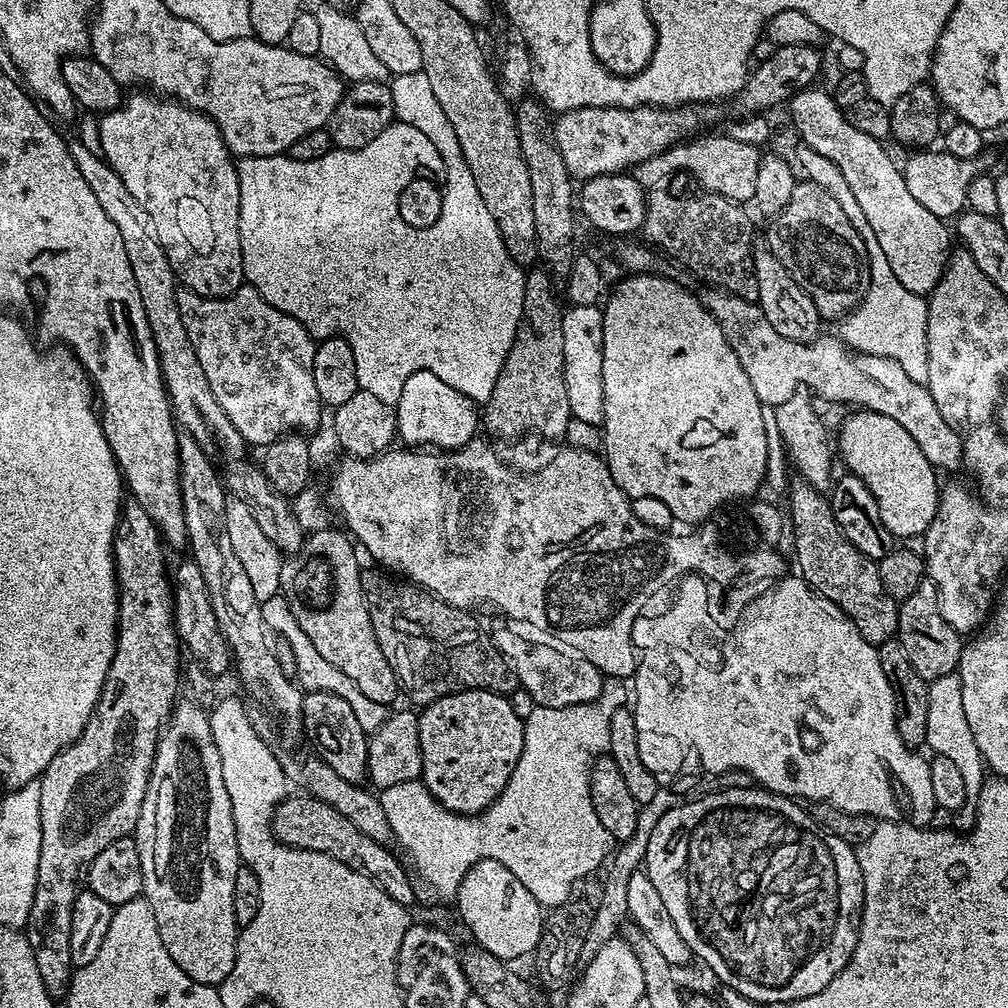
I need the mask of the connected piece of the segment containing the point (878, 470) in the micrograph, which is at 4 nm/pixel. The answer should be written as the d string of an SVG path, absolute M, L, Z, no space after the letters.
M867 410L853 411L853 416L840 428L840 454L838 456L848 463L847 471L856 476L874 494L874 502L878 502L878 510L882 514L882 522L886 522L886 530L894 538L900 536L923 537L924 532L930 526L934 514L940 505L941 485L936 485L937 469L933 468L931 462L918 450L918 442L894 422L894 418L886 418L886 414L869 412Z

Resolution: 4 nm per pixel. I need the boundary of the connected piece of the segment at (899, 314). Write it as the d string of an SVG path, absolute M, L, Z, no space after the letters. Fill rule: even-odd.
M805 146L798 147L795 163L800 163L799 171L807 179L813 180L830 192L831 197L842 206L843 213L850 218L854 230L864 240L868 251L868 289L859 304L843 317L839 325L839 339L845 341L854 352L865 352L871 356L886 356L896 360L914 378L914 382L927 385L928 382L928 339L926 338L926 326L928 325L928 302L920 293L911 293L902 286L894 276L894 272L887 262L886 256L879 246L873 230L870 228L869 219L861 209L861 203L854 198L850 185L842 176L842 170L829 158L818 151ZM860 340L888 340L888 344L863 344Z

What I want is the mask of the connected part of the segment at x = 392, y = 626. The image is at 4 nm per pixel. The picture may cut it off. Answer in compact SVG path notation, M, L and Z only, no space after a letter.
M384 570L365 571L364 594L368 607L372 609L372 624L376 627L376 637L382 646L382 654L396 671L396 679L408 691L408 696L419 706L427 706L432 701L449 696L455 692L469 692L481 688L487 692L497 692L508 696L517 691L518 681L508 659L496 649L491 635L480 629L480 624L471 615L471 611L455 608L445 600L440 600L423 588Z

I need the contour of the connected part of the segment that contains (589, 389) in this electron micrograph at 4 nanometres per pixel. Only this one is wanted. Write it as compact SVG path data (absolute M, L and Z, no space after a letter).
M596 304L571 305L562 318L562 358L568 410L574 419L597 426L604 422L602 398L602 311Z

